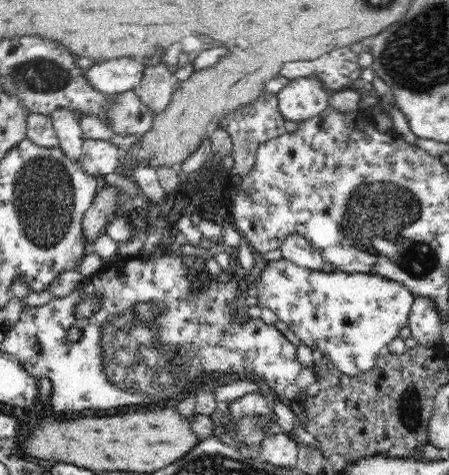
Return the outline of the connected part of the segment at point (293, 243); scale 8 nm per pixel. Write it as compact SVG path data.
M288 235L280 249L283 259L289 260L299 267L313 271L323 270L324 259L311 246L311 243L301 235Z

